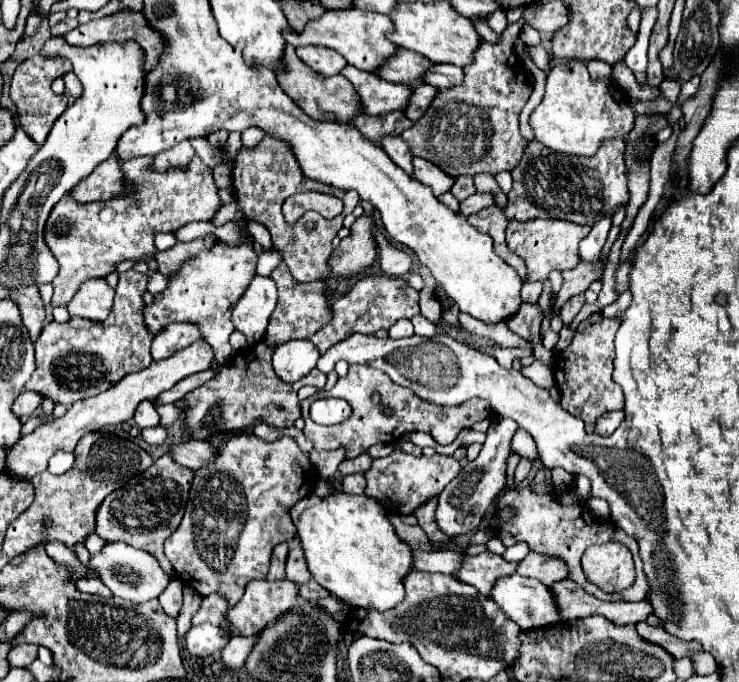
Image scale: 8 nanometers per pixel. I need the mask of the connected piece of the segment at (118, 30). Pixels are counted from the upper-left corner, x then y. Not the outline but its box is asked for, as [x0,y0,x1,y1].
[66,11,164,65]

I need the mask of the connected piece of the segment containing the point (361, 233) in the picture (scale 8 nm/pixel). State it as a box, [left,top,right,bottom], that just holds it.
[328,215,376,279]

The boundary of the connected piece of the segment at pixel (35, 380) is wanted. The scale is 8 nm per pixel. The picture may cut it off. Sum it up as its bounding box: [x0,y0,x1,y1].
[24,269,152,407]

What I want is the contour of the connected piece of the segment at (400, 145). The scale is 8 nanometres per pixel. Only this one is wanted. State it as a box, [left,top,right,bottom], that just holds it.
[380,135,412,175]

